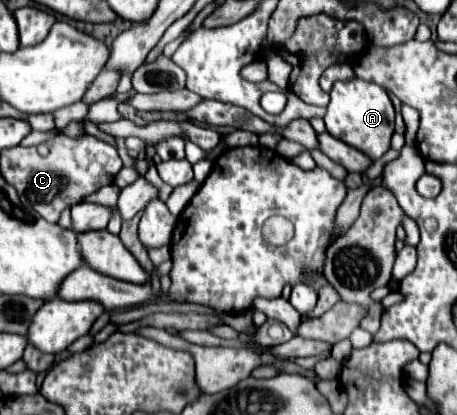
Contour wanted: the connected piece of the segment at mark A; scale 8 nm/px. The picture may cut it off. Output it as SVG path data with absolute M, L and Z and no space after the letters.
M354 77L352 81L334 83L330 91L330 105L324 115L326 131L346 145L362 151L372 161L380 159L390 149L390 139L394 135L394 107L388 93L370 81Z

